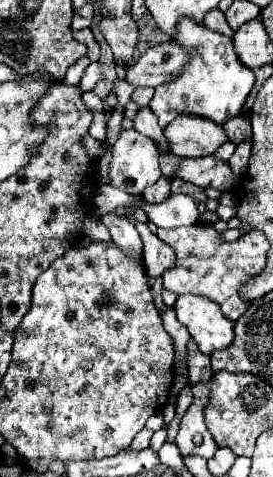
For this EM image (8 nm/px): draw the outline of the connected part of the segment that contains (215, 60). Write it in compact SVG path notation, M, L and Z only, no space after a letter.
M182 19L178 23L176 43L186 47L190 53L190 63L184 67L182 75L166 85L160 85L150 101L150 109L158 117L160 127L168 127L178 115L194 115L210 119L218 125L224 125L228 119L242 113L246 97L254 87L254 73L234 53L232 39L220 33L210 31L204 25L194 23L192 19Z

